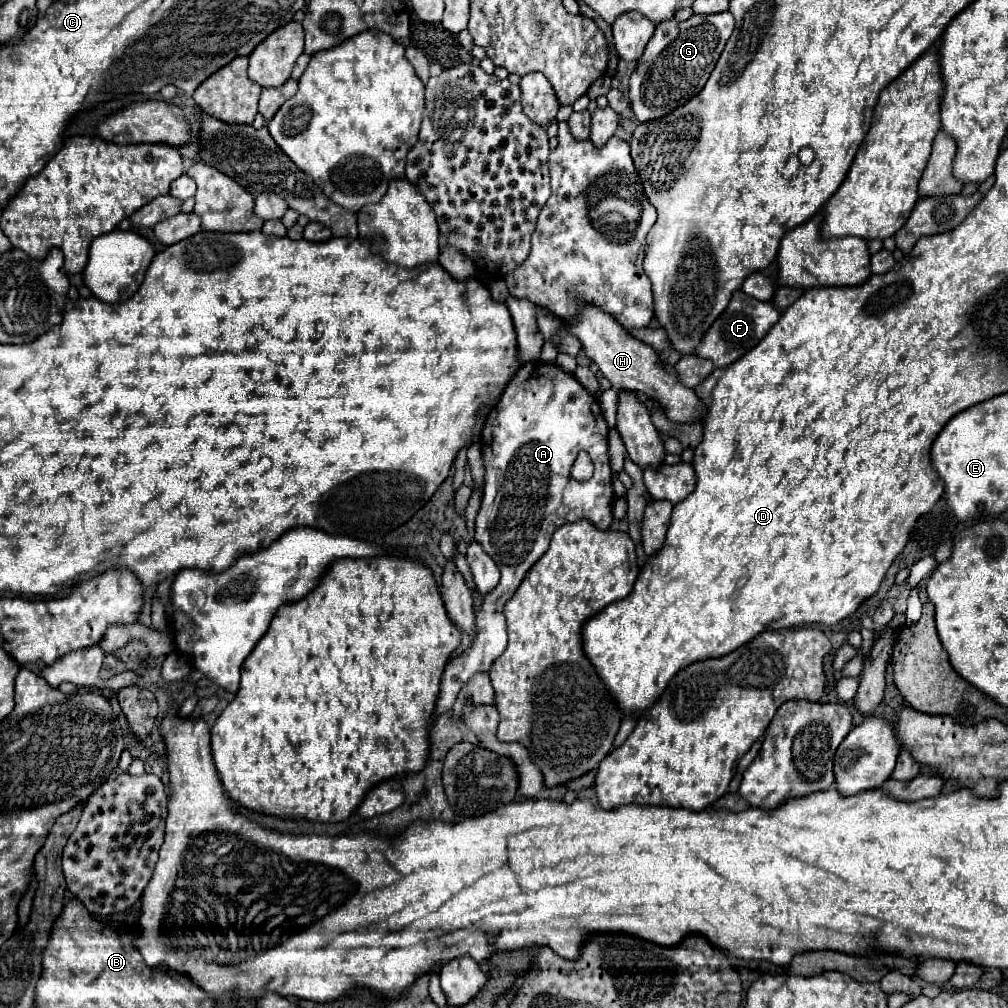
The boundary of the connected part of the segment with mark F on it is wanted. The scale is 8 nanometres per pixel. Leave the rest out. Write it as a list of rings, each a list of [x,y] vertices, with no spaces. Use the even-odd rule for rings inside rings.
[[[737,291],[731,297],[727,309],[719,315],[719,319],[707,331],[705,339],[701,341],[697,349],[697,355],[705,359],[709,357],[715,363],[715,367],[727,367],[739,357],[743,357],[747,351],[751,351],[763,339],[763,335],[777,323],[777,319],[779,319],[779,311],[775,309],[775,305],[757,301],[743,291]]]

